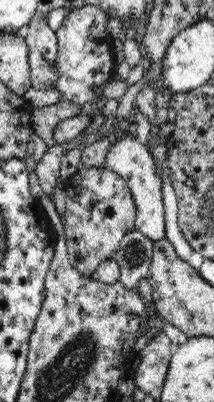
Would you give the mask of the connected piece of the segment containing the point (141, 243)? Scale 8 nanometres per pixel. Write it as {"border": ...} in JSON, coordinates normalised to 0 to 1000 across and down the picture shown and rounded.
{"border":[[[626,572],[575,590],[533,644],[565,667],[561,699],[593,719],[640,716],[650,694],[692,682],[715,607],[650,572]]]}

